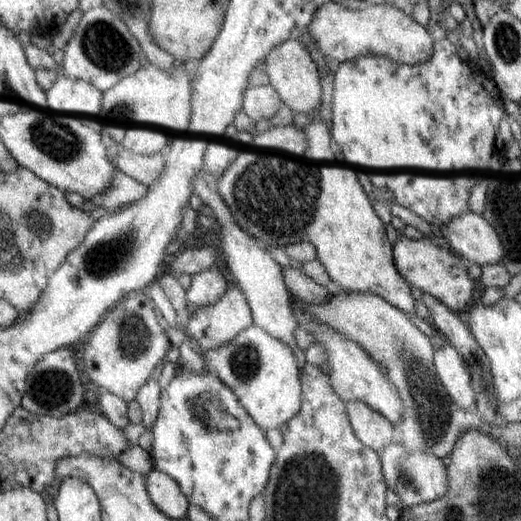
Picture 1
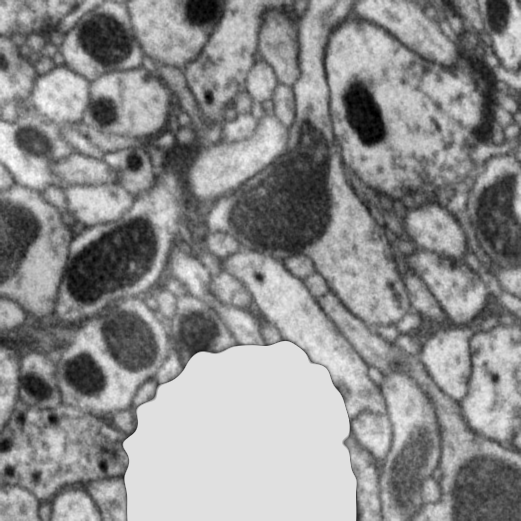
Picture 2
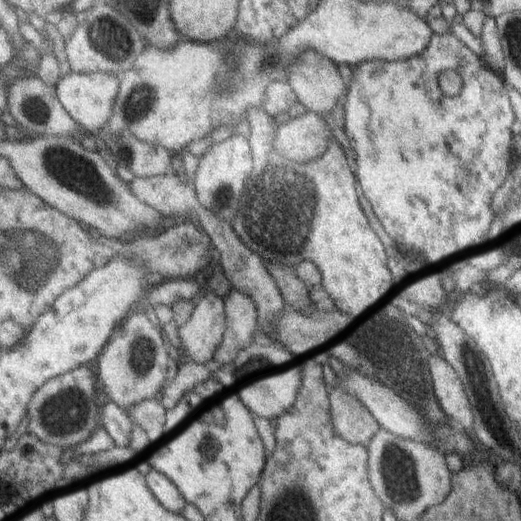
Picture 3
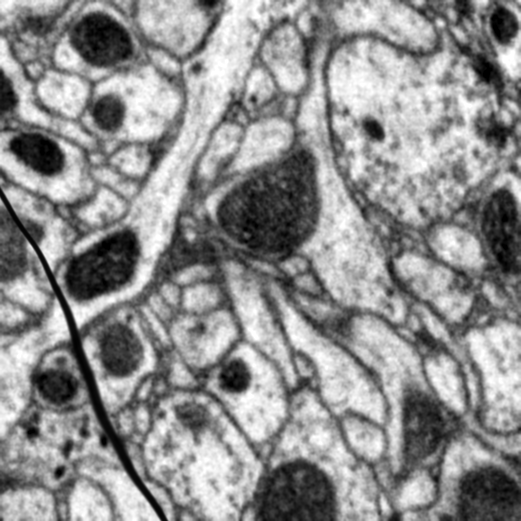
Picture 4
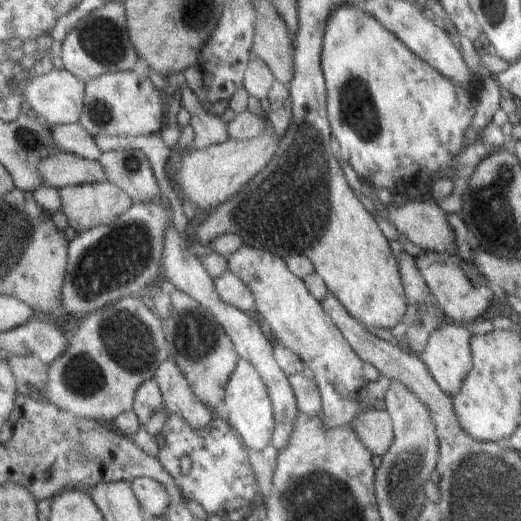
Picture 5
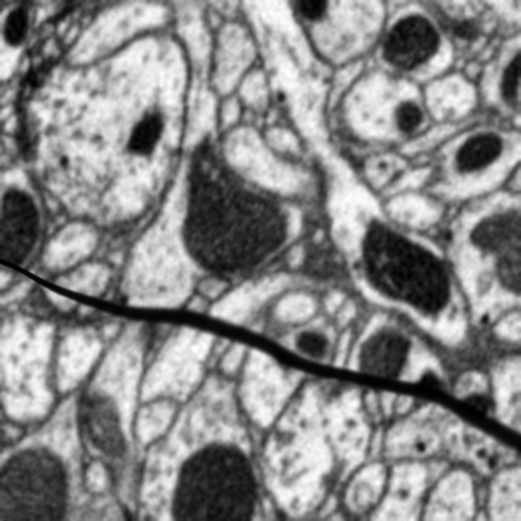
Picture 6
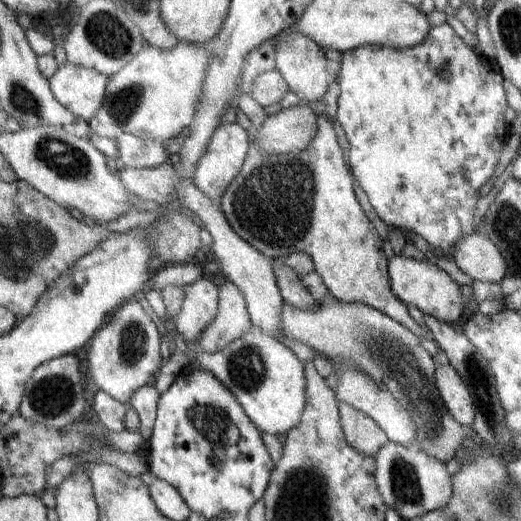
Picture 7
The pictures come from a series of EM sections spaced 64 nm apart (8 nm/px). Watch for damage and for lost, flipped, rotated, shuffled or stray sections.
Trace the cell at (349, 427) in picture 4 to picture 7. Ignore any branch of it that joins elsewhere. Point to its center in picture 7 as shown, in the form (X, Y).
(363, 433)

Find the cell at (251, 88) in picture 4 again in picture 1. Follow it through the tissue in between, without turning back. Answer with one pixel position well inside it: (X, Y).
(261, 104)

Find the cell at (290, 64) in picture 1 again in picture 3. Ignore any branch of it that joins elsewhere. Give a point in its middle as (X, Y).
(317, 82)

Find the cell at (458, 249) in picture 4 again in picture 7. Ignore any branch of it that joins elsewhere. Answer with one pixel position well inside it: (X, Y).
(476, 256)

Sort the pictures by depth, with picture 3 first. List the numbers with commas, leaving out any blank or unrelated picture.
3, 7, 1, 4, 6, 2, 5

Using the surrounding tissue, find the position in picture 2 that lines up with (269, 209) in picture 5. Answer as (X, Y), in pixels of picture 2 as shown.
(269, 209)

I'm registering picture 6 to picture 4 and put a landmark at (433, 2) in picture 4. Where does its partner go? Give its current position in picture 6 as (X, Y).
(81, 7)

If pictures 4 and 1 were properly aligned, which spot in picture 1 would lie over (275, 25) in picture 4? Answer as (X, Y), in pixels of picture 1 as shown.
(277, 37)

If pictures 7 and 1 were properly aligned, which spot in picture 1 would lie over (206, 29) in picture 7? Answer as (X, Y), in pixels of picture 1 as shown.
(204, 43)

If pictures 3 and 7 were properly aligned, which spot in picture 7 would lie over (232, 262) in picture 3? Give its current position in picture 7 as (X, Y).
(225, 249)

